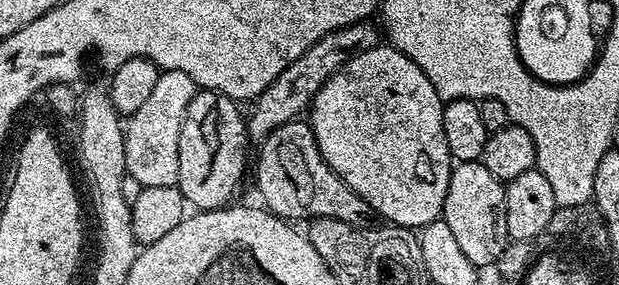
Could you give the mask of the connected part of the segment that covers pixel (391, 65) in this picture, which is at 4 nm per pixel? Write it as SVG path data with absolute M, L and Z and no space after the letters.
M382 45L351 57L325 82L319 93L315 93L307 122L315 133L323 161L367 201L370 212L378 211L385 218L382 220L394 227L420 229L442 218L447 185L455 166L447 149L447 137L443 137L444 108L435 85L427 81L427 73L392 45Z

